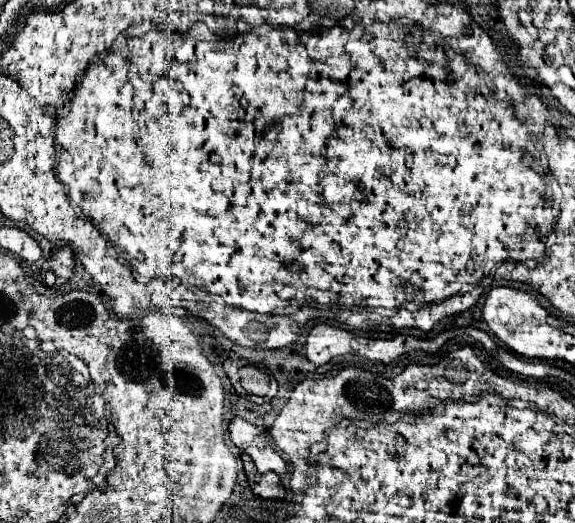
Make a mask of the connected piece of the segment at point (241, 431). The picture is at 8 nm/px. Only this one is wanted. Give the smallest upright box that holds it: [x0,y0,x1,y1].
[229,417,261,453]

